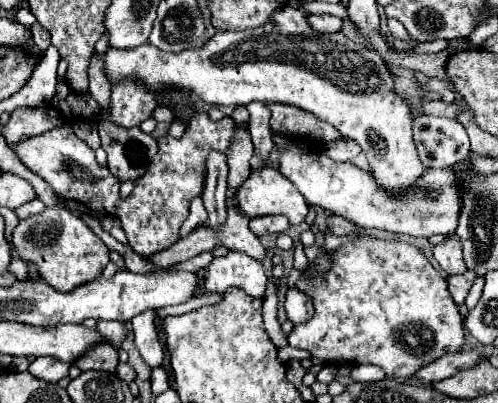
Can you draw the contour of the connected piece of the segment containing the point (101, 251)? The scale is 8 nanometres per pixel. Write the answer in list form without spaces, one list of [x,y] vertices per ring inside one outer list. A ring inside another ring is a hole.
[[[61,206],[45,208],[41,214],[31,216],[27,220],[21,220],[17,224],[17,228],[13,230],[13,244],[15,244],[15,250],[19,252],[21,260],[37,264],[39,272],[41,272],[41,278],[59,292],[69,292],[69,290],[73,290],[73,288],[77,288],[77,286],[81,286],[81,284],[85,284],[89,280],[99,278],[101,270],[109,262],[109,248],[103,244],[103,240],[79,216],[67,212]]]

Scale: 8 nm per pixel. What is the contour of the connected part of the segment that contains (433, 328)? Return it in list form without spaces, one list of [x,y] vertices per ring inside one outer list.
[[[359,234],[361,238],[359,240],[353,240],[353,242],[347,242],[343,244],[339,250],[333,252],[333,266],[327,274],[323,276],[315,276],[315,278],[299,278],[297,282],[297,288],[305,294],[309,294],[313,298],[313,304],[315,304],[315,316],[313,320],[309,320],[307,324],[303,326],[295,326],[293,332],[289,334],[289,346],[293,348],[301,348],[301,350],[309,350],[313,354],[313,358],[317,360],[323,360],[323,362],[333,362],[333,360],[339,360],[343,358],[345,362],[355,362],[355,364],[375,364],[379,368],[385,370],[385,374],[389,378],[411,378],[413,372],[445,354],[455,354],[455,352],[461,352],[463,346],[465,346],[465,332],[463,332],[463,318],[457,310],[457,304],[453,302],[449,290],[447,290],[447,282],[441,278],[441,274],[427,262],[427,258],[411,244],[405,244],[405,242],[387,242],[387,240],[377,240],[377,238],[371,238],[371,236],[363,236]]]

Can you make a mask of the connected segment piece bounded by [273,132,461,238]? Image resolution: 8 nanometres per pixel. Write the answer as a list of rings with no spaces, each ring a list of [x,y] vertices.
[[[273,132],[273,142],[281,150],[281,174],[297,186],[297,190],[305,196],[309,204],[327,208],[333,214],[353,220],[357,226],[363,228],[381,228],[409,236],[429,238],[433,234],[453,234],[457,228],[461,190],[457,176],[447,168],[427,168],[425,174],[407,190],[407,194],[393,196],[377,188],[367,170],[361,170],[351,162],[335,162],[327,154],[323,154],[319,146],[303,150],[301,142],[289,138],[283,132]]]

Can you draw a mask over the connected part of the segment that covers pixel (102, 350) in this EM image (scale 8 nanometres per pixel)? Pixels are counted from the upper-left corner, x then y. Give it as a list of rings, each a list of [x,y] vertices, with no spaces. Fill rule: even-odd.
[[[97,344],[91,350],[87,350],[77,362],[73,362],[79,370],[107,370],[115,372],[115,366],[119,364],[119,353],[110,344]]]

